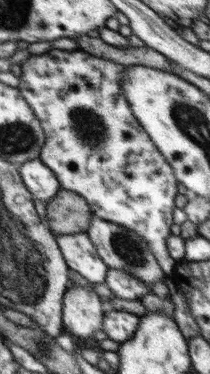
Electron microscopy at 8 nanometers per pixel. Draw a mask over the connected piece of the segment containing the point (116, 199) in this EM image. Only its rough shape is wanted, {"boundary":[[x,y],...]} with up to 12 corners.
{"boundary":[[18,59],[38,157],[164,275],[179,183],[121,91],[124,65]]}

